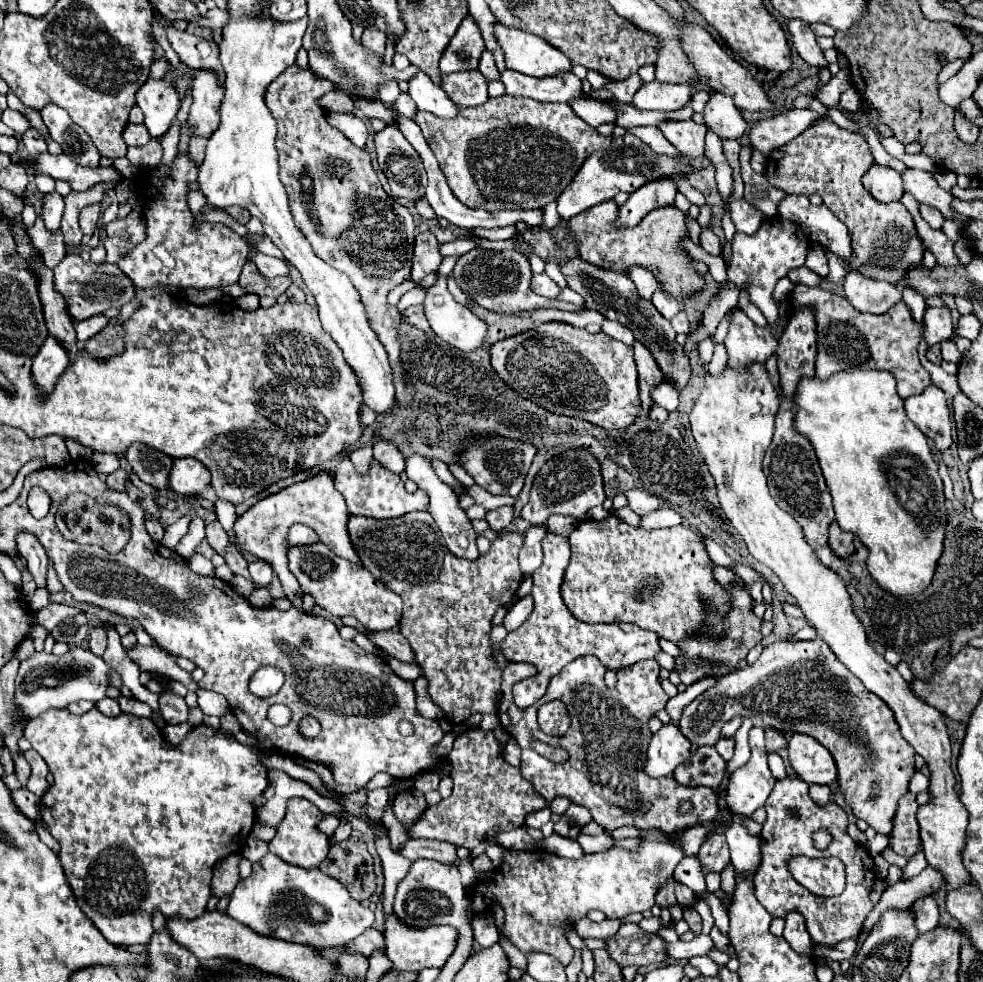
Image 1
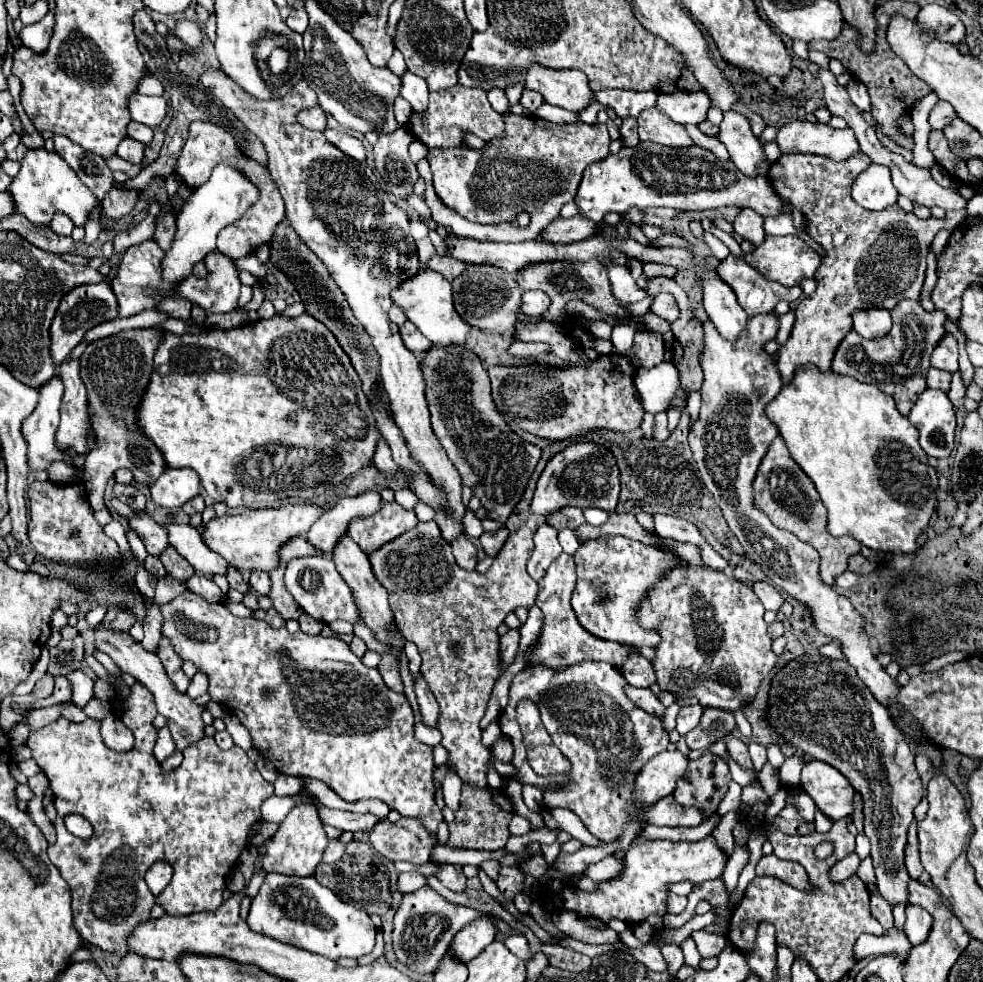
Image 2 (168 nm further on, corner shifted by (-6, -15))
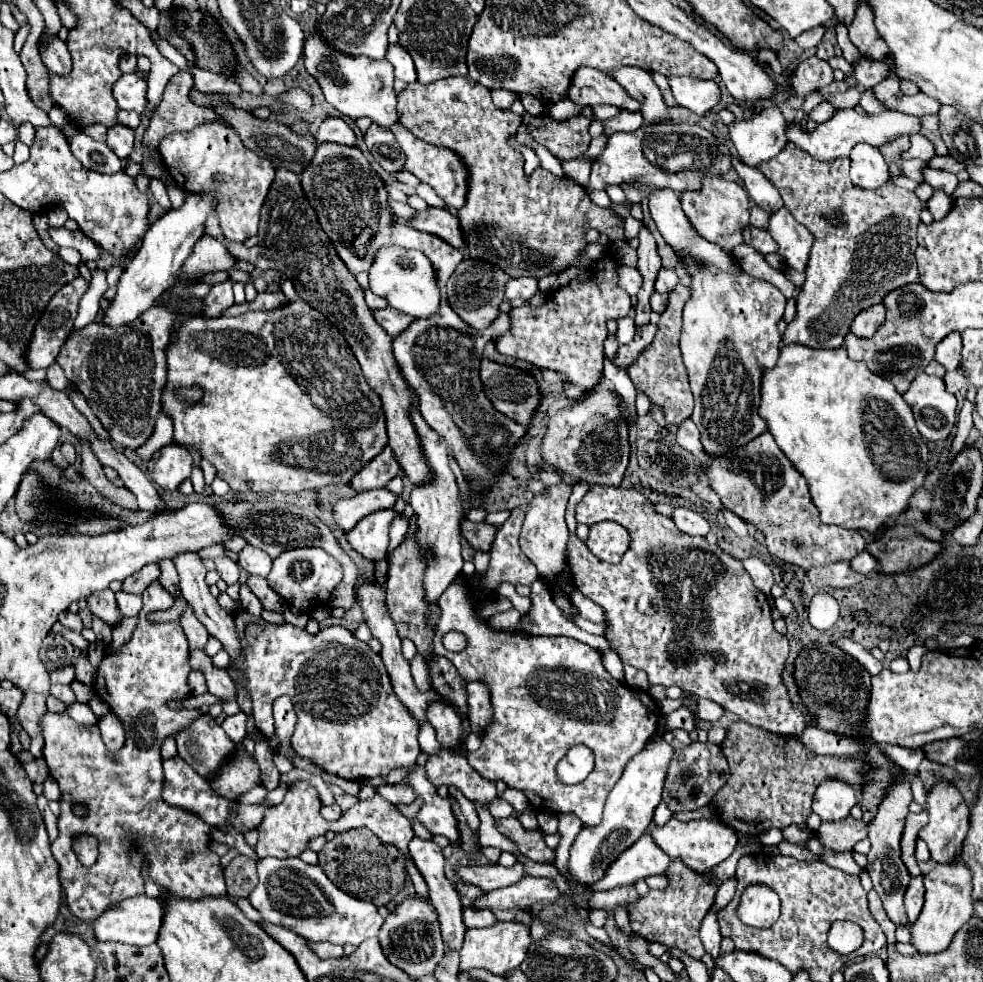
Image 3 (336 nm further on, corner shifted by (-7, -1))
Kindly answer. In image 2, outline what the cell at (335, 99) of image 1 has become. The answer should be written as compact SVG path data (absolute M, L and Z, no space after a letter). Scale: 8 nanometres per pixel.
M315 105L313 109L299 111L297 117L299 117L297 121L301 121L303 127L317 129L317 131L325 131L325 123L327 123L327 121L325 121L325 113L323 113L323 109L321 109L319 105Z

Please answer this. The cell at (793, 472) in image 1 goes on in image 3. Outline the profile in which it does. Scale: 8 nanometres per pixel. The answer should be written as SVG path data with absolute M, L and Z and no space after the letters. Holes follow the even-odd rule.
M770 431L762 433L756 441L750 441L750 445L744 445L736 453L710 459L708 483L726 509L766 533L768 551L786 563L794 563L808 571L842 559L850 561L866 549L866 539L860 531L820 523L820 513L812 503L808 481L780 451ZM792 541L800 541L800 547L792 547Z

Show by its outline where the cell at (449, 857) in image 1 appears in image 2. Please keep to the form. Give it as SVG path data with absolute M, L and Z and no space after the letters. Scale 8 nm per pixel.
M441 865L441 871L437 873L437 879L451 891L461 893L465 891L465 875L459 865Z

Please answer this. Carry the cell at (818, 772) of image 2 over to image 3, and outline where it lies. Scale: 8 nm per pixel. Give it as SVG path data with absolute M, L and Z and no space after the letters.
M824 779L814 795L812 811L824 821L838 821L850 815L850 809L858 803L856 789L840 779Z

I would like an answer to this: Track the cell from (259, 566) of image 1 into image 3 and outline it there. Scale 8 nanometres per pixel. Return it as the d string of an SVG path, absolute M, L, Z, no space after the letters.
M246 545L240 551L240 561L238 565L242 569L246 569L250 575L258 575L258 577L268 577L270 569L272 569L272 559L268 557L268 553L262 553L262 549L256 549L252 545Z

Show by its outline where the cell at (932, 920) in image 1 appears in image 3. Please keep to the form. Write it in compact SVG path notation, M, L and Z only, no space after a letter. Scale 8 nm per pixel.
M922 875L914 877L906 889L906 895L904 895L904 905L906 905L906 915L908 915L908 921L914 923L922 911L922 905L924 905L924 885L922 885Z

